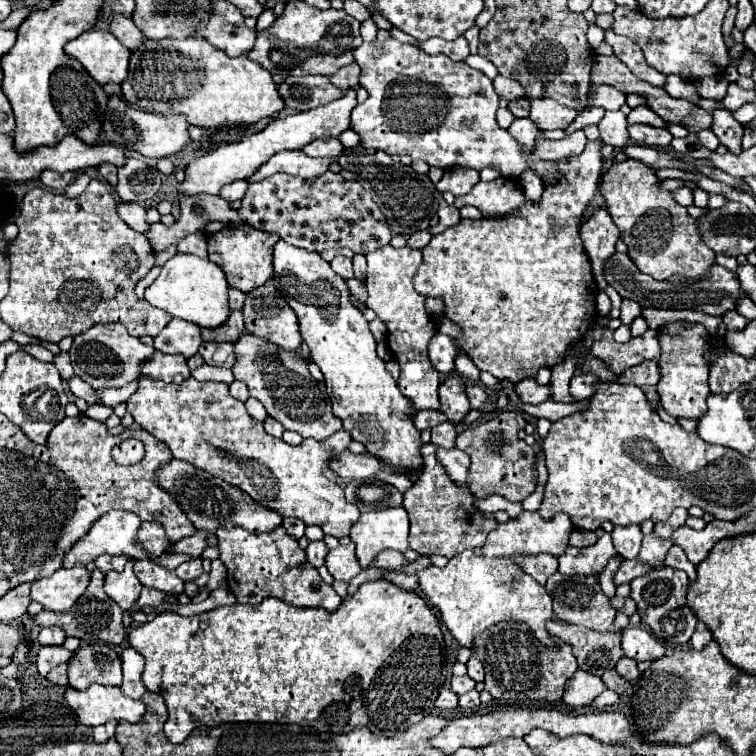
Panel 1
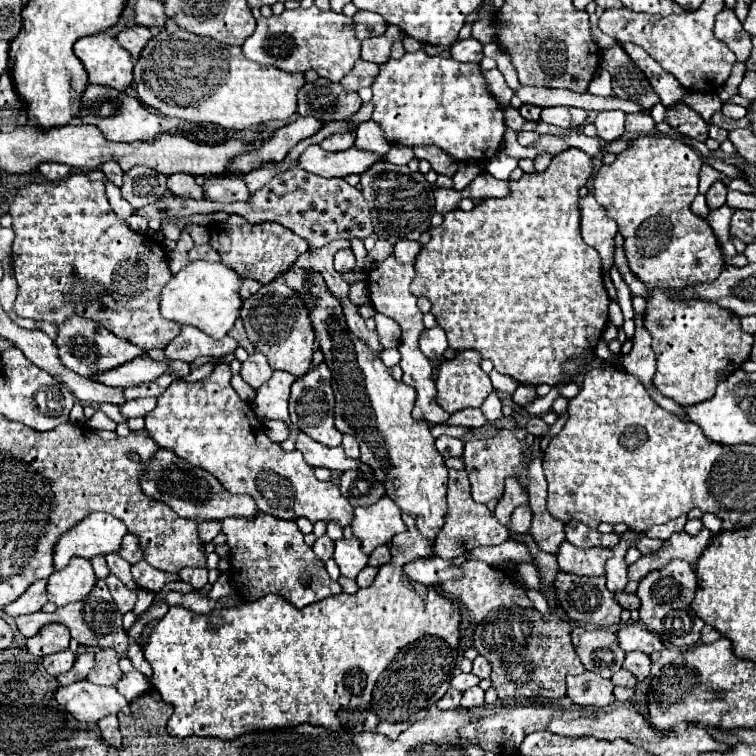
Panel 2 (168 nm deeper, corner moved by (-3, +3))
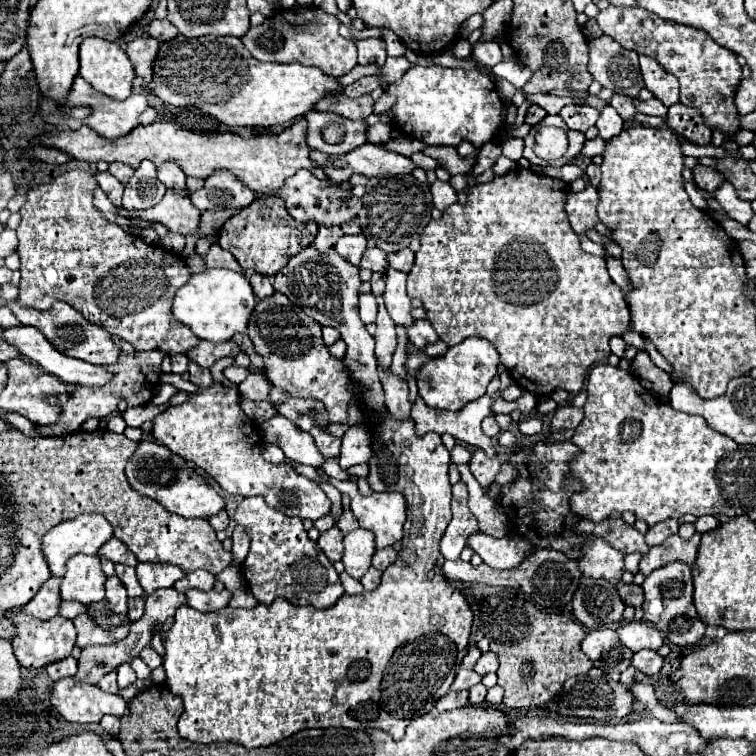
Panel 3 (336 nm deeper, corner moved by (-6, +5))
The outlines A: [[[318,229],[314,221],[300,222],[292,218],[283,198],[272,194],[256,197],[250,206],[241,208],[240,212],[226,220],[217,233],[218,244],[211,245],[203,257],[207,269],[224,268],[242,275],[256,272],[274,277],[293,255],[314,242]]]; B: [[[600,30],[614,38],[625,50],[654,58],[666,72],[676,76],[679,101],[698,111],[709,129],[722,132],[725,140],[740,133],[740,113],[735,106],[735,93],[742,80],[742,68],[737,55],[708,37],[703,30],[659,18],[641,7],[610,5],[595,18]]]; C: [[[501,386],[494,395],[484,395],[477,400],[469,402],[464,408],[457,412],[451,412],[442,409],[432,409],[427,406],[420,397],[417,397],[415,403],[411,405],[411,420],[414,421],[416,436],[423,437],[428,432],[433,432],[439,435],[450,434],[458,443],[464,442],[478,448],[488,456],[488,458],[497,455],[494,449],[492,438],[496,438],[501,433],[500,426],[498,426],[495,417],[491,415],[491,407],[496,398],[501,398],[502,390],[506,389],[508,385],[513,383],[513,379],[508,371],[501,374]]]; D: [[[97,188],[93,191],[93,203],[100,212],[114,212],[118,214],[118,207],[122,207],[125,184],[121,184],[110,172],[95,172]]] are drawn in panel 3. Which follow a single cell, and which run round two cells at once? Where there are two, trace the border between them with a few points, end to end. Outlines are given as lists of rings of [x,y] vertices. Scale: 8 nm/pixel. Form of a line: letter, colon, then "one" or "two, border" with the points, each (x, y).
A: two, border (218, 245), (223, 247), (248, 273)
B: one
C: two, border (490, 415), (480, 423), (480, 427), (491, 438)
D: two, border (97, 186), (107, 197), (117, 207)

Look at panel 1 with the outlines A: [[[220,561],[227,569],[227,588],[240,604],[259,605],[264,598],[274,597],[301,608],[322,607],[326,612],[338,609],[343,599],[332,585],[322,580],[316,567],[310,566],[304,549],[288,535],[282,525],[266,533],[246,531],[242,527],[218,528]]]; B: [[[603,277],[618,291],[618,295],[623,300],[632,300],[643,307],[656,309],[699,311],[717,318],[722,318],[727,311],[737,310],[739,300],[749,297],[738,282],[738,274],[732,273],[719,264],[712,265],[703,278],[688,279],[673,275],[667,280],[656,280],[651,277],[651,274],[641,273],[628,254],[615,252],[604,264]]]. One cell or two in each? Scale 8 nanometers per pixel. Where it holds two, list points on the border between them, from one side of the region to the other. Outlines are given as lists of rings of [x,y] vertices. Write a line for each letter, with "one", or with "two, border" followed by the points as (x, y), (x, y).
A: one
B: one

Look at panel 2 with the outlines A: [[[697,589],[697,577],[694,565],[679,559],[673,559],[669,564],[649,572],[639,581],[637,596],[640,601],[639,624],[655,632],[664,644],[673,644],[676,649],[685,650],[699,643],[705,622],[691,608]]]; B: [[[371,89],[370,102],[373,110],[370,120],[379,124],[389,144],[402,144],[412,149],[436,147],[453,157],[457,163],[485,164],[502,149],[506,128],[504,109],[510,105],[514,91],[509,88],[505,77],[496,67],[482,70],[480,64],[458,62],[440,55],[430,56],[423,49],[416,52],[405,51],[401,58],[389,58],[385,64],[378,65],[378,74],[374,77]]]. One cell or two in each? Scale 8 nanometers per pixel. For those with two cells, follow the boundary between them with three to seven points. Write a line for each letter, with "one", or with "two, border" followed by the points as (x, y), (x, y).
A: one
B: two, border (482, 70), (492, 96), (504, 108)

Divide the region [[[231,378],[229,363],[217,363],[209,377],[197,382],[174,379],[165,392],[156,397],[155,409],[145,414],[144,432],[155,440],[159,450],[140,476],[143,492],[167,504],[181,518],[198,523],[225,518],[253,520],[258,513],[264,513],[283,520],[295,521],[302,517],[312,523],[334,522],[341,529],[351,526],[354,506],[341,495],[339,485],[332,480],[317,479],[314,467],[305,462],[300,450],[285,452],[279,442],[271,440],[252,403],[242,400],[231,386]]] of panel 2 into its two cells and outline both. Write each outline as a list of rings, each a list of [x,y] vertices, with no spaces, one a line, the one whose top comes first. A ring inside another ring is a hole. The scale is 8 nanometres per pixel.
[[[222,362],[215,364],[213,373],[203,380],[185,382],[183,379],[174,379],[165,392],[156,397],[155,409],[145,414],[145,434],[151,436],[158,447],[172,450],[176,456],[187,460],[189,464],[213,474],[232,494],[252,496],[260,513],[283,520],[295,521],[302,517],[312,523],[334,522],[341,529],[351,526],[354,519],[354,506],[341,495],[339,485],[332,480],[317,479],[314,467],[305,462],[300,450],[285,452],[279,442],[271,440],[265,433],[263,422],[255,414],[252,403],[242,400],[231,386],[231,378],[229,363]]]
[[[160,448],[144,468],[140,476],[141,488],[145,494],[171,507],[178,516],[194,522],[222,521],[225,518],[256,519],[260,510],[249,494],[232,494],[213,474],[203,468],[189,464],[176,456],[172,450]]]

